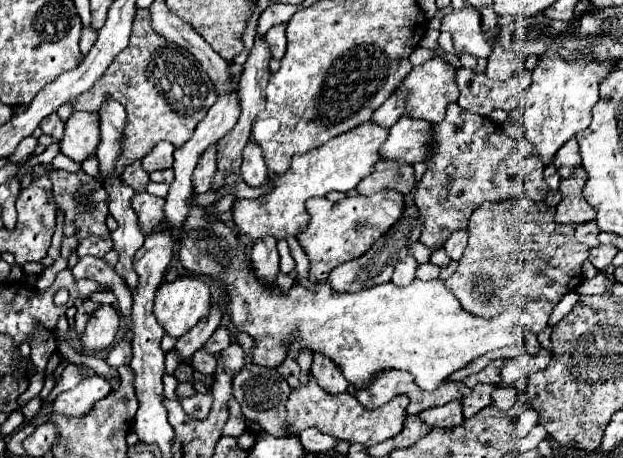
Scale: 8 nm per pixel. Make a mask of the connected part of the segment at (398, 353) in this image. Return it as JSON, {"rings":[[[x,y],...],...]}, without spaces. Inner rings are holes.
{"rings":[[[194,206],[182,238],[186,238],[186,244],[180,244],[182,266],[196,274],[218,276],[218,282],[230,294],[228,314],[234,326],[256,340],[252,360],[260,366],[274,368],[282,364],[286,358],[284,340],[290,336],[296,338],[298,334],[302,348],[324,352],[356,388],[368,384],[380,370],[398,368],[410,372],[422,390],[432,392],[442,380],[474,358],[504,346],[522,346],[518,318],[524,306],[514,300],[506,300],[502,306],[492,304],[500,314],[488,320],[466,312],[442,278],[428,282],[414,278],[406,288],[386,282],[354,294],[336,294],[328,284],[320,284],[314,290],[292,286],[290,294],[284,296],[278,288],[268,292],[266,286],[256,280],[246,264],[242,240],[224,222],[208,218],[202,208]]]}

